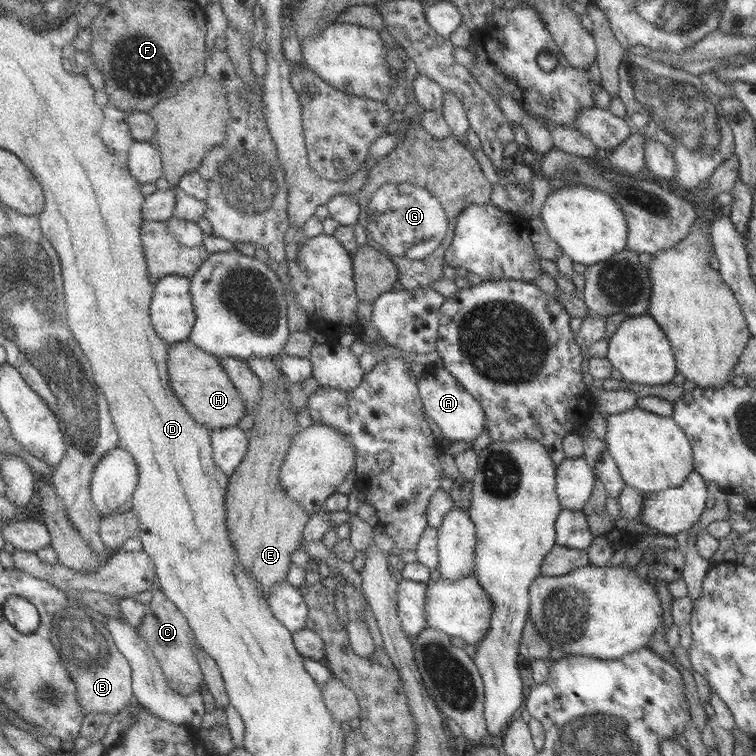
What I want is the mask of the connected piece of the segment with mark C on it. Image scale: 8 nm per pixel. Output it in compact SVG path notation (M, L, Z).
M162 589L154 591L151 602L147 605L147 612L143 624L138 628L155 656L159 658L163 672L171 684L171 688L183 695L199 692L205 687L205 674L199 664L199 656L195 654L195 632L191 629L187 617L179 610L178 605L170 599Z

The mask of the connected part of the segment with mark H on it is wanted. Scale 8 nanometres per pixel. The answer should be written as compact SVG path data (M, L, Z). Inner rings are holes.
M191 339L172 345L168 366L175 394L199 424L215 431L237 426L241 418L248 414L247 404L231 380L230 373L223 368L220 358L199 348Z

